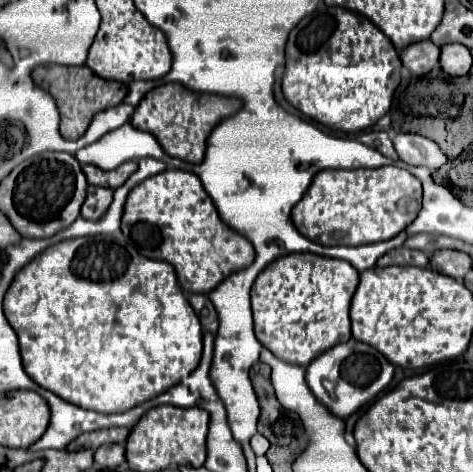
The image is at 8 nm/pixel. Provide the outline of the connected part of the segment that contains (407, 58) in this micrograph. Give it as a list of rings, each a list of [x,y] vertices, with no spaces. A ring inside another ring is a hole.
[[[422,40],[406,46],[400,52],[400,60],[412,76],[424,76],[434,66],[438,66],[438,54],[440,54],[440,48],[432,44],[432,40]]]

